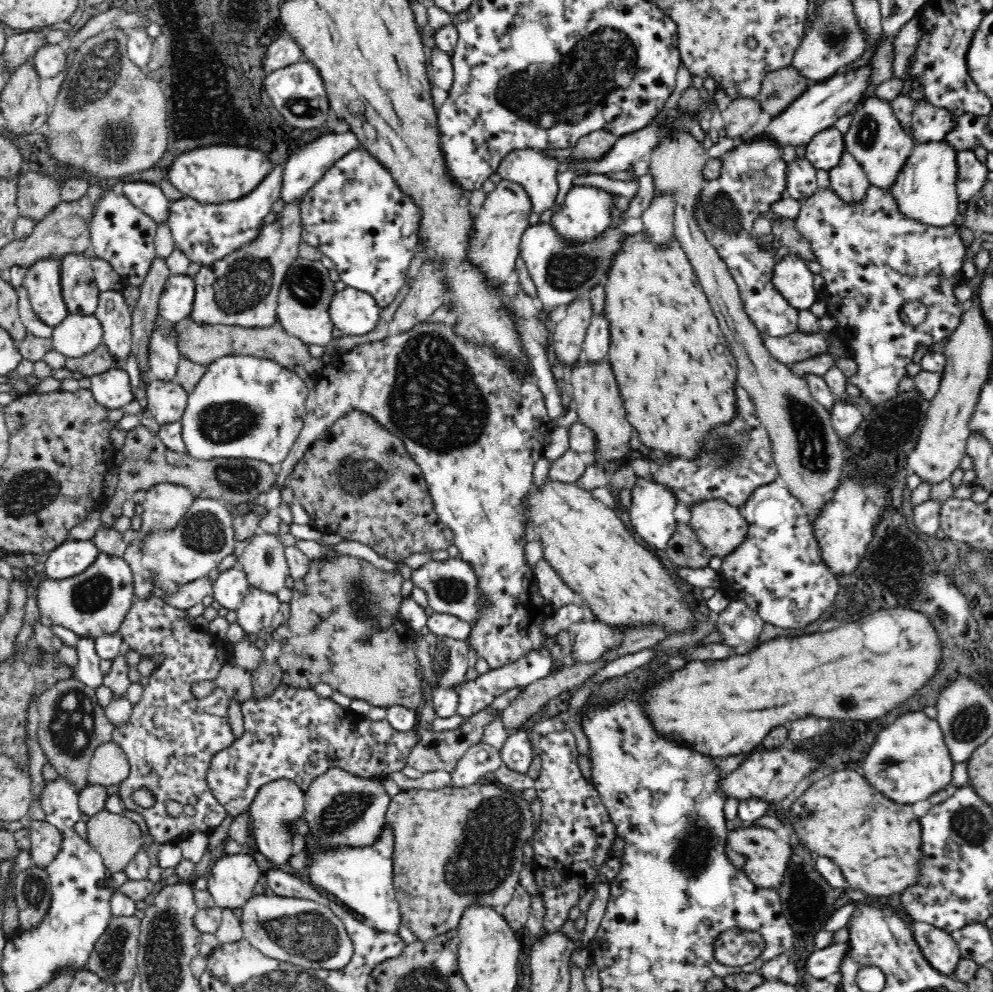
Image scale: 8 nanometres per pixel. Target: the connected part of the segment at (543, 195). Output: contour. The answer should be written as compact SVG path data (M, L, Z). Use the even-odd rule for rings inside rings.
M531 148L510 151L499 162L497 171L502 179L519 184L531 204L532 214L552 210L560 194L558 158L542 157L542 150Z

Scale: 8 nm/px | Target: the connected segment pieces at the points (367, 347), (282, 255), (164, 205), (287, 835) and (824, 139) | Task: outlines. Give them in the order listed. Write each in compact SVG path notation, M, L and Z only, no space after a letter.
M427 320L414 326L414 329L405 331L399 335L388 336L383 340L378 340L378 342L360 344L345 354L332 354L330 362L324 364L322 369L314 374L315 385L312 386L313 389L310 390L308 398L306 398L303 428L295 440L286 460L280 463L279 468L276 470L277 479L274 487L279 490L281 495L284 489L284 483L289 479L294 464L296 464L298 459L305 453L305 448L320 438L325 430L330 428L338 418L351 411L360 411L369 414L376 422L379 422L386 430L389 430L396 438L399 438L406 447L407 452L410 453L414 463L420 467L422 475L424 475L427 489L432 497L438 517L440 517L440 520L454 533L454 544L459 549L458 556L470 562L472 567L474 567L474 571L476 571L476 575L478 575L478 587L480 587L480 591L482 591L480 601L483 602L483 608L485 608L485 610L483 611L482 618L472 626L467 644L473 644L477 656L482 656L482 658L488 662L489 667L495 669L498 667L506 667L517 658L520 658L525 652L538 647L544 647L548 640L546 636L541 636L540 625L546 618L550 618L554 610L550 608L542 596L540 596L535 573L532 573L524 564L524 553L522 551L526 543L522 540L522 530L524 530L524 526L527 525L525 524L525 516L527 514L525 514L523 500L527 492L533 486L535 464L544 453L546 436L553 431L553 428L550 424L550 416L548 415L548 408L546 408L544 394L542 394L542 390L538 388L538 384L536 380L534 380L535 377L531 374L530 369L527 368L527 366L515 366L515 364L511 364L511 362L509 362L510 359L507 359L507 355L499 352L496 347L481 346L480 344L465 340L464 336L457 334L456 328L456 323L448 324L448 322L446 322L446 324L444 324L444 322L432 322Z
M302 197L287 202L274 222L264 225L256 238L207 265L194 277L195 300L189 315L195 322L266 329L279 323L277 300L290 263L298 256L302 242Z
M146 181L126 182L123 183L122 192L136 208L147 214L157 226L167 224L170 220L171 201L154 183Z
M276 780L262 786L249 808L252 819L252 836L260 854L276 865L288 865L292 859L295 825L305 812L304 793L289 780Z
M830 127L816 134L807 144L805 156L817 169L830 170L840 162L845 151L842 132Z

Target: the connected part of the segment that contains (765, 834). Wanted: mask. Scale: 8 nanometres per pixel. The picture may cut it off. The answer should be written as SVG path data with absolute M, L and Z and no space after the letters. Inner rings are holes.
M754 823L740 825L727 835L727 843L734 852L745 856L743 871L756 886L778 887L786 874L786 863L790 856L790 846L774 830Z

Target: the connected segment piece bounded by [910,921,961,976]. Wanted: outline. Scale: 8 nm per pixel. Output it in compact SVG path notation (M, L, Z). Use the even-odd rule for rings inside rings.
M912 921L910 925L914 929L921 952L930 965L934 969L952 976L955 966L961 959L961 953L951 933L928 922Z

